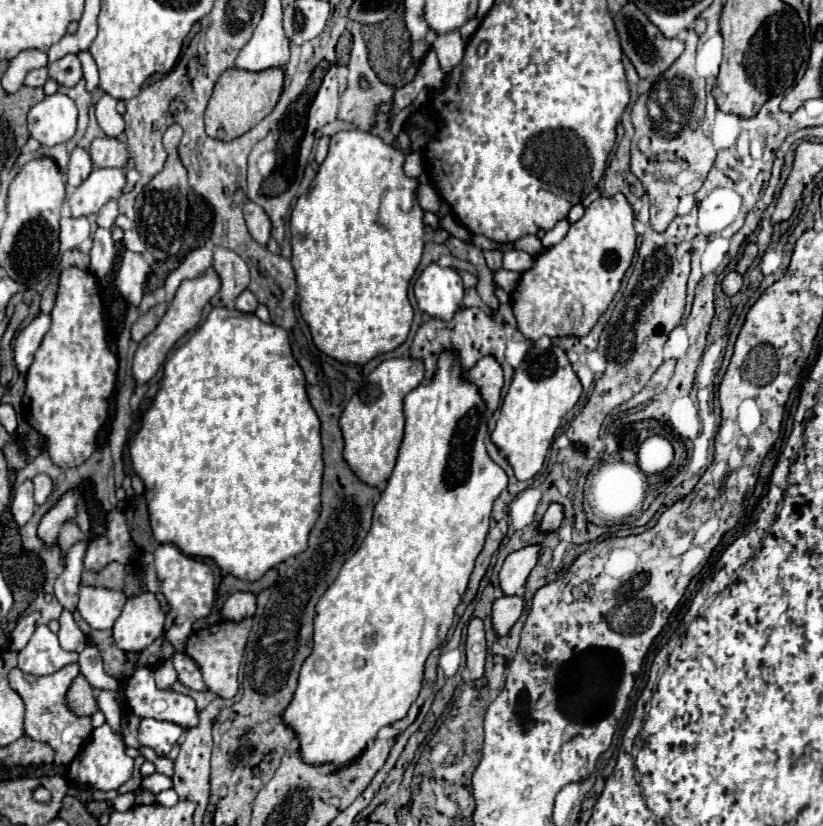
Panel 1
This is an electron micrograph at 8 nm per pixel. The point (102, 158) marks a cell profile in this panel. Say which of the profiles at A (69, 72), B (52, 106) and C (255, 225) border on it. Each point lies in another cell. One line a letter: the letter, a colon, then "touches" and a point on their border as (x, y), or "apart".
A: apart
B: apart
C: apart

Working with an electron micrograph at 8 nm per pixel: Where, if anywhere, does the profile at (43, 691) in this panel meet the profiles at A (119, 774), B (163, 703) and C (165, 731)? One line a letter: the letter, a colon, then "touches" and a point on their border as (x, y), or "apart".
A: touches (75, 754)
B: apart
C: apart

